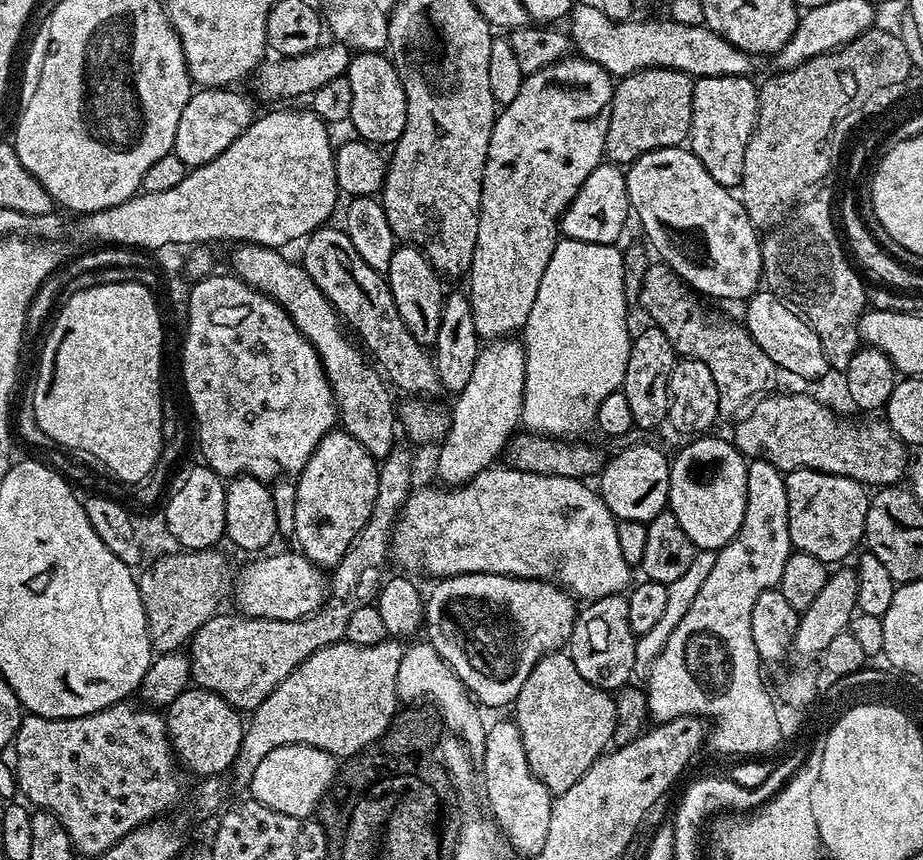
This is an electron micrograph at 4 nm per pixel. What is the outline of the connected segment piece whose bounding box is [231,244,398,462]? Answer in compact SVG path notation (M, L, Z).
M240 244L233 248L236 249L232 252L231 271L239 276L245 284L255 288L257 292L269 296L276 304L281 304L286 310L286 314L294 322L294 326L298 326L298 330L314 346L314 350L320 356L326 378L332 387L332 393L336 396L338 420L343 431L350 433L377 462L383 462L398 444L398 440L396 440L398 408L395 403L392 405L391 394L393 395L393 393L390 391L385 377L374 367L373 361L366 355L365 349L346 331L336 307L328 301L326 294L322 294L322 290L318 290L314 278L310 278L310 274L306 274L303 266L297 261L295 264L294 261L287 260L283 256L285 254L283 251L264 248L260 244Z

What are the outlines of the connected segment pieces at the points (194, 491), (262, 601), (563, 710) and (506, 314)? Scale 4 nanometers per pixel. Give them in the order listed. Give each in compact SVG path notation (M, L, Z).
M199 466L192 468L176 484L176 489L166 496L168 505L164 508L164 524L168 532L184 550L197 552L203 548L216 548L219 540L225 539L226 533L226 487L225 481L211 468Z
M296 550L280 552L277 556L263 556L256 558L261 560L246 565L238 572L239 611L245 617L261 620L301 620L324 605L330 591L330 580L323 567L313 564Z
M567 651L552 652L536 663L515 698L515 708L514 723L522 734L530 770L553 794L570 790L613 743L615 699L605 689L586 682Z
M565 58L556 64L546 66L538 70L533 76L525 76L522 86L518 90L518 98L514 102L503 105L499 109L494 130L490 134L490 146L488 157L484 167L482 178L482 194L480 195L480 221L478 222L478 242L474 246L474 258L471 268L467 269L466 295L472 302L472 317L476 332L480 335L481 341L491 342L502 340L519 333L523 329L526 318L530 318L530 306L534 306L534 298L538 298L538 285L542 282L542 273L546 271L546 262L550 262L550 254L554 254L558 237L561 235L560 217L563 216L568 203L578 194L582 182L597 168L605 159L604 143L606 142L606 130L610 126L610 106L612 105L612 90L614 78L605 68L594 62L583 58Z

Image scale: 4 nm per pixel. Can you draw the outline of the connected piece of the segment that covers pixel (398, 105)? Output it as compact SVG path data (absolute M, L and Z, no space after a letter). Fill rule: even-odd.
M356 52L348 61L346 73L354 93L348 120L359 139L373 145L395 145L406 126L406 90L396 73L396 67L384 52Z

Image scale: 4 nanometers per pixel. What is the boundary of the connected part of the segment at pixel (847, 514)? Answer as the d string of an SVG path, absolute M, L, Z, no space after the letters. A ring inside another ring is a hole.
M809 468L787 473L784 485L788 499L790 542L795 551L814 554L814 558L822 563L836 566L847 561L844 559L861 547L870 499L869 493L864 493L867 492L865 485L845 476Z

